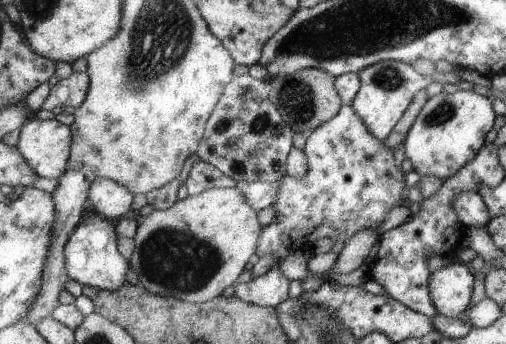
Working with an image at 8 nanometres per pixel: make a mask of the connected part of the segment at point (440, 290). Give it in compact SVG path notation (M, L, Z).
M453 259L451 263L431 275L431 298L438 312L449 318L457 318L469 308L473 286L477 278L468 263Z

